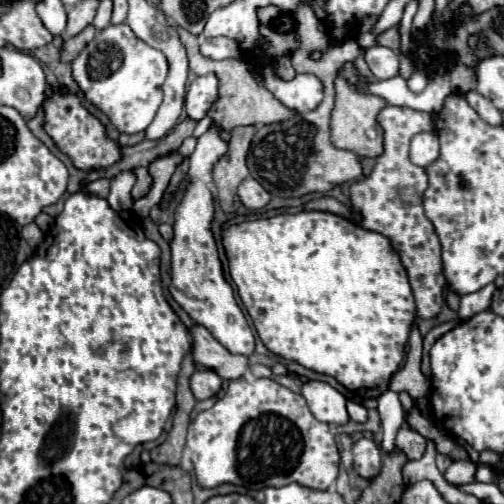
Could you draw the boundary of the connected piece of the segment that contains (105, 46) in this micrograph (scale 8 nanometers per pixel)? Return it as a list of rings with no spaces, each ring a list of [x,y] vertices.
[[[126,23],[108,25],[80,51],[72,61],[72,77],[86,99],[108,115],[120,133],[140,133],[152,123],[162,103],[162,83],[168,73],[168,61],[162,51],[150,47],[134,35]]]

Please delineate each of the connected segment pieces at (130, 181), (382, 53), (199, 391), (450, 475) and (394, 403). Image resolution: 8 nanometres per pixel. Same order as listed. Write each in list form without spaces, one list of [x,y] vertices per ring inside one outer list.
[[[122,171],[118,173],[112,181],[110,181],[110,195],[108,195],[108,203],[112,205],[112,209],[122,211],[122,209],[132,209],[132,187],[136,183],[136,175],[134,171]]]
[[[374,45],[366,51],[366,63],[370,67],[370,71],[374,73],[374,77],[378,79],[392,79],[398,75],[398,57],[392,49],[388,47],[380,47],[380,45]]]
[[[194,371],[190,377],[190,389],[196,399],[208,399],[220,391],[222,379],[212,371]]]
[[[466,459],[466,461],[454,461],[454,463],[446,469],[446,473],[444,473],[446,481],[452,483],[452,485],[472,483],[472,481],[474,481],[474,475],[476,475],[476,463],[470,461],[470,459]]]
[[[386,391],[378,397],[378,413],[382,419],[382,429],[384,429],[384,439],[382,439],[382,449],[384,453],[394,451],[394,439],[398,429],[404,423],[404,415],[406,411],[402,409],[400,401],[398,401],[398,393],[394,391]]]

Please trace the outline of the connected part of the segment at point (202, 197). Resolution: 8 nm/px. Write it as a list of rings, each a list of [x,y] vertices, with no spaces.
[[[216,125],[198,139],[196,151],[190,155],[188,185],[180,199],[180,205],[174,209],[174,237],[170,239],[172,249],[172,287],[170,293],[174,301],[192,317],[194,323],[202,323],[212,337],[222,343],[230,353],[250,357],[254,353],[254,335],[248,327],[248,321],[242,309],[236,303],[234,291],[224,279],[222,261],[218,257],[216,239],[212,235],[214,219],[214,195],[210,189],[212,167],[226,153],[228,143],[220,139],[220,127]]]

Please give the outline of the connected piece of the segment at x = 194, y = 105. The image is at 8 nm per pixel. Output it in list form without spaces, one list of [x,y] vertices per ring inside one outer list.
[[[214,73],[196,77],[186,91],[186,103],[184,103],[186,115],[192,121],[204,119],[208,109],[216,103],[216,97],[218,97],[218,77]]]

